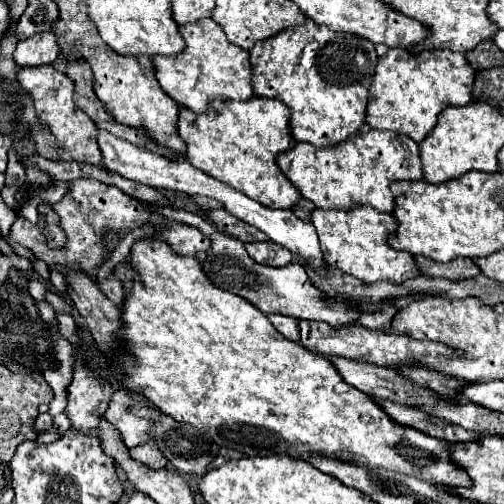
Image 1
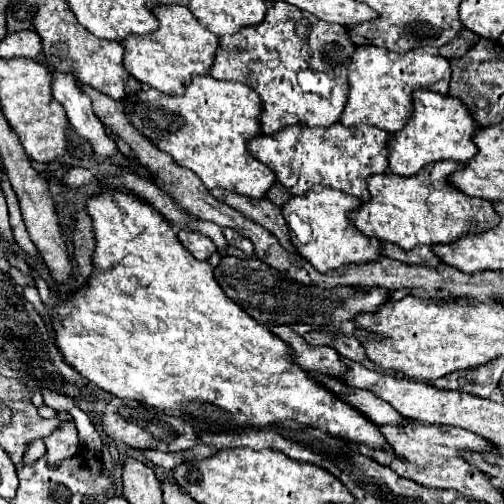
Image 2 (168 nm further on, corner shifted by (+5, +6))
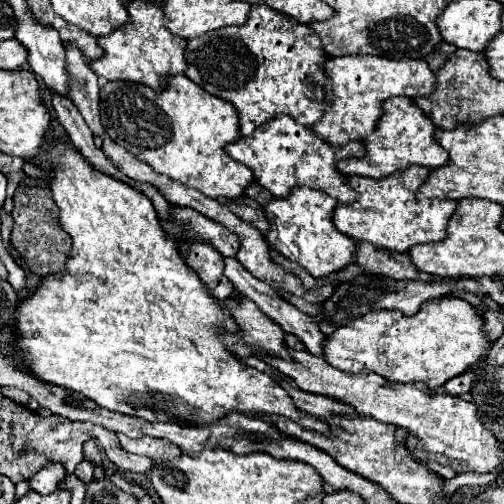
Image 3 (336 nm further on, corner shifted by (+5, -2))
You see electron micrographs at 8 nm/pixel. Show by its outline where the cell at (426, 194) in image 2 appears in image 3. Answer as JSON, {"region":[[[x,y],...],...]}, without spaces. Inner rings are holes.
{"region":[[[413,166],[401,172],[401,176],[389,176],[389,180],[373,180],[363,176],[349,176],[349,186],[361,194],[361,198],[349,206],[337,206],[333,224],[345,236],[357,242],[371,242],[377,248],[391,252],[407,252],[415,244],[441,242],[447,234],[447,224],[457,210],[457,200],[419,200],[417,192],[425,184],[431,168]]]}

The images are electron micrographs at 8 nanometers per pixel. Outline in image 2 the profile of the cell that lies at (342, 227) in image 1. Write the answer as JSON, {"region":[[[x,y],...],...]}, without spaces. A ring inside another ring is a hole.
{"region":[[[313,188],[305,196],[295,196],[293,200],[289,198],[289,202],[283,204],[282,214],[294,235],[291,236],[291,242],[317,272],[329,272],[335,268],[343,268],[345,264],[363,264],[381,258],[381,242],[377,238],[367,238],[365,234],[361,234],[347,218],[349,210],[355,210],[359,204],[361,202],[355,196],[333,188]],[[299,230],[311,231],[304,240],[303,236],[298,237]]]}

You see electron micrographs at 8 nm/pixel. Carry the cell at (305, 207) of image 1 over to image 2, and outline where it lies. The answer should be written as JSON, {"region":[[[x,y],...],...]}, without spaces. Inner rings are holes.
{"region":[[[275,182],[275,184],[265,192],[265,196],[267,196],[267,200],[271,200],[271,202],[273,202],[273,204],[277,204],[277,206],[283,206],[283,204],[291,198],[289,190],[287,190],[287,188],[283,188],[279,182]]]}

